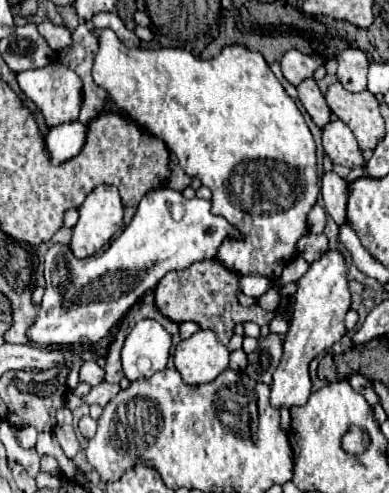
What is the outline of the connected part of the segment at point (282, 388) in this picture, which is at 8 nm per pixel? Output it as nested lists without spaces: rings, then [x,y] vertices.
[[[330,249],[322,255],[322,259],[310,263],[310,269],[298,281],[296,297],[292,303],[292,321],[284,339],[284,357],[278,369],[274,371],[274,379],[270,385],[272,405],[276,409],[306,405],[312,393],[308,365],[318,353],[330,349],[336,341],[342,339],[342,335],[346,333],[344,315],[348,313],[348,309],[350,309],[350,289],[348,289],[346,259],[338,249]]]

